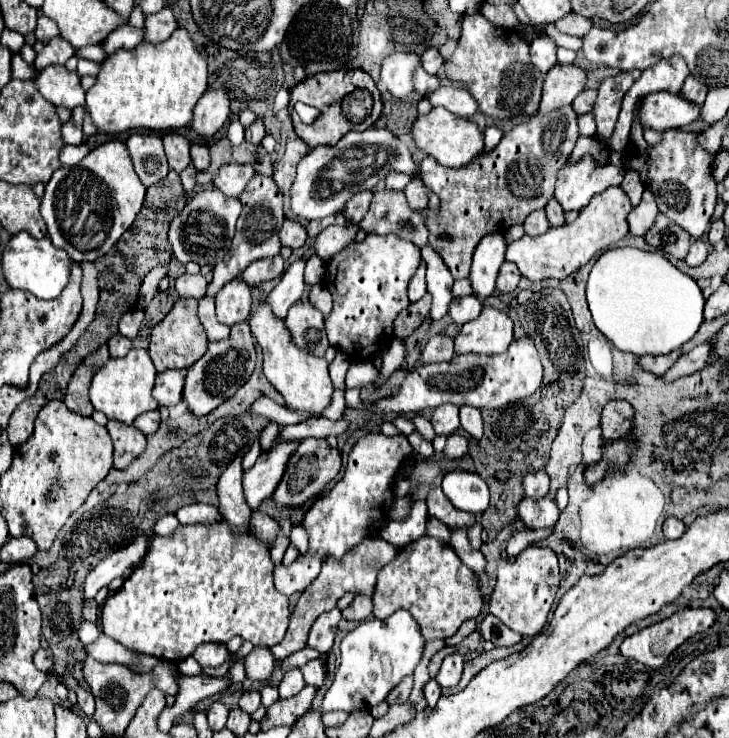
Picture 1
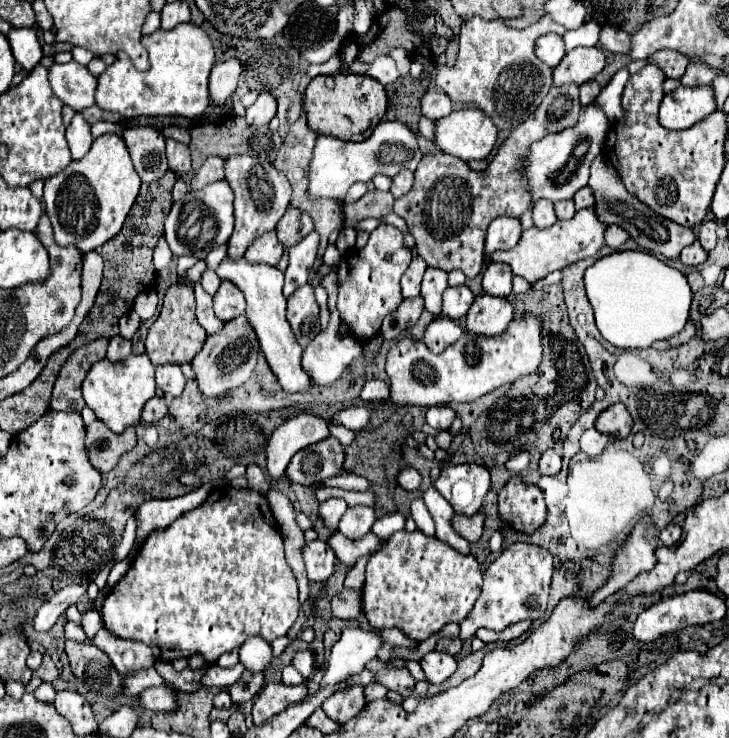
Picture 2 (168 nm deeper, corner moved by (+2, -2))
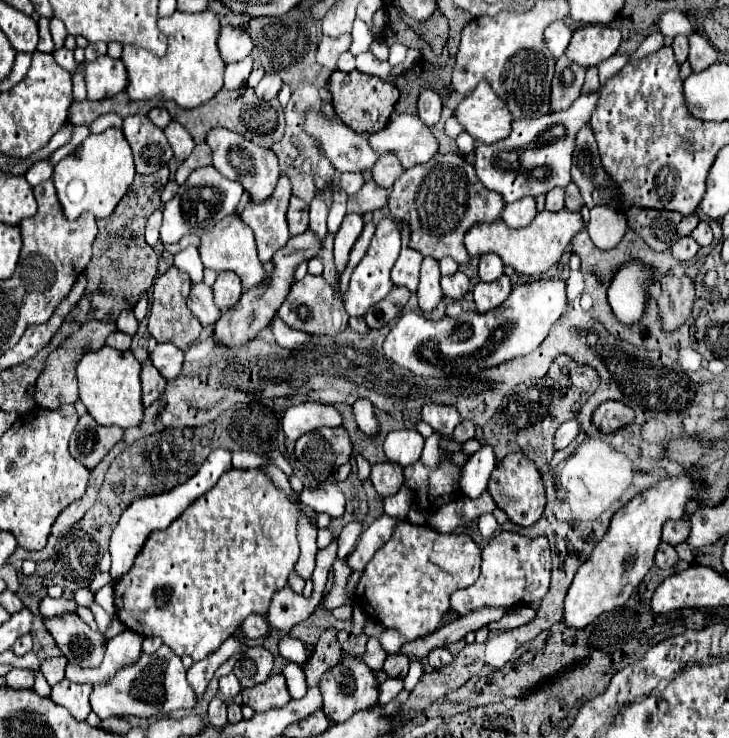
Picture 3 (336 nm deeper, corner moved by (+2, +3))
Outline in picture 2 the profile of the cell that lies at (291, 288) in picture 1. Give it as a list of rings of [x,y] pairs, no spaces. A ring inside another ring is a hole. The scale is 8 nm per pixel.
[[[312,230],[300,244],[296,244],[294,248],[288,250],[290,264],[288,264],[288,268],[286,268],[286,282],[284,282],[284,296],[286,296],[286,298],[288,298],[296,288],[300,288],[302,284],[306,284],[308,270],[310,270],[312,264],[316,262],[318,242],[320,242],[320,236],[318,236],[316,230]]]

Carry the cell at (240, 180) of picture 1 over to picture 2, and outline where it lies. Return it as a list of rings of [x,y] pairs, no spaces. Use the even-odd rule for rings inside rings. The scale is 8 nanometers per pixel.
[[[208,156],[204,164],[194,172],[190,180],[190,188],[200,190],[202,186],[216,180],[224,180],[224,160],[220,156]]]

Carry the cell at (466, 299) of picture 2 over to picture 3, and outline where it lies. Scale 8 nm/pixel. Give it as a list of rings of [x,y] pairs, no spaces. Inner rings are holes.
[[[456,271],[450,277],[442,277],[442,291],[448,301],[460,301],[468,293],[468,277],[462,271]]]

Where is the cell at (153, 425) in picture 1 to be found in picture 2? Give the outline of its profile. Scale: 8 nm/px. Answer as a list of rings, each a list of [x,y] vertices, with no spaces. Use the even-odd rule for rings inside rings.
[[[154,396],[154,398],[148,400],[148,404],[144,406],[142,422],[146,422],[146,424],[154,424],[154,422],[158,422],[166,412],[168,412],[166,398],[164,398],[164,396]]]

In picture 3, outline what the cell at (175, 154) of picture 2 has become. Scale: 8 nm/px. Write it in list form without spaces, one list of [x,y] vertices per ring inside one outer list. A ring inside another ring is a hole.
[[[172,121],[172,123],[164,129],[164,133],[166,133],[166,137],[168,137],[168,143],[170,143],[172,151],[174,151],[174,157],[176,157],[178,161],[188,159],[188,155],[190,155],[192,149],[194,149],[194,141],[192,141],[190,133],[188,133],[184,127],[180,127],[180,123],[176,123],[176,121]]]

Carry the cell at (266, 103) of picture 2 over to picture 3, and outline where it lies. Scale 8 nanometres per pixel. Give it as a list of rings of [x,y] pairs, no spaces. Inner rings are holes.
[[[268,73],[264,75],[264,79],[260,81],[260,85],[256,87],[256,97],[262,101],[270,101],[278,95],[278,91],[282,89],[282,79],[278,73]]]

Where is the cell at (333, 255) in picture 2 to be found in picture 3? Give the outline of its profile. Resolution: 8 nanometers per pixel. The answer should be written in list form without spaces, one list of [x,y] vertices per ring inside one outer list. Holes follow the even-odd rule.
[[[394,115],[382,131],[364,135],[376,155],[394,153],[404,169],[430,161],[438,151],[436,137],[416,115]]]

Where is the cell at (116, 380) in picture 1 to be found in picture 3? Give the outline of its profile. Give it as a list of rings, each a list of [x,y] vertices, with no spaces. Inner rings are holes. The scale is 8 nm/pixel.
[[[104,347],[100,351],[92,351],[80,359],[76,367],[80,401],[86,405],[88,413],[100,425],[118,425],[122,429],[136,427],[142,421],[142,363],[132,355],[132,351],[116,351],[112,347]]]

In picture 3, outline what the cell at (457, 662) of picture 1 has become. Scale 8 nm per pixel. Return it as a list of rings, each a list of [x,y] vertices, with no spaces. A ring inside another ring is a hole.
[[[438,647],[438,649],[430,651],[430,655],[428,655],[428,665],[430,665],[432,669],[446,667],[446,665],[450,665],[452,661],[454,661],[454,657],[452,657],[452,653],[450,653],[446,647]]]

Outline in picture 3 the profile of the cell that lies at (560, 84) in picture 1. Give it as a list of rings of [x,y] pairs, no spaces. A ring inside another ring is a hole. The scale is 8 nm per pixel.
[[[590,25],[588,29],[574,31],[566,55],[572,63],[588,69],[612,57],[618,51],[622,33],[610,25]]]

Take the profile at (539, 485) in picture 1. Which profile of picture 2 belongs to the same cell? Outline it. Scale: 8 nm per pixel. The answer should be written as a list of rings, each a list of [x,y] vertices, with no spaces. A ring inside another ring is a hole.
[[[548,448],[542,458],[540,458],[540,472],[544,476],[550,476],[550,474],[558,474],[562,468],[562,454],[560,450],[556,448]]]

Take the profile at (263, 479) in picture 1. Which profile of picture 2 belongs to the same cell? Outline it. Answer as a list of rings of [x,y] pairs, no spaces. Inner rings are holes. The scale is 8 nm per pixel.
[[[304,412],[288,418],[284,424],[280,424],[274,430],[268,442],[268,448],[266,448],[268,476],[272,480],[278,480],[298,450],[306,448],[308,444],[320,442],[328,436],[330,436],[328,422],[320,416]]]

